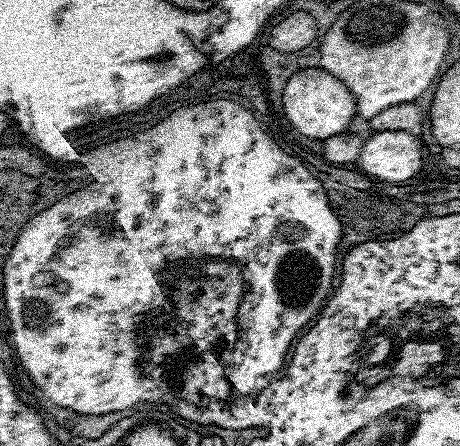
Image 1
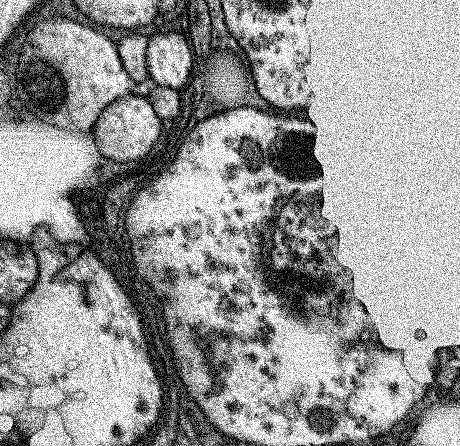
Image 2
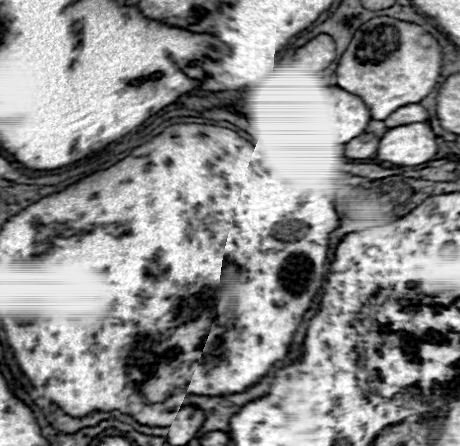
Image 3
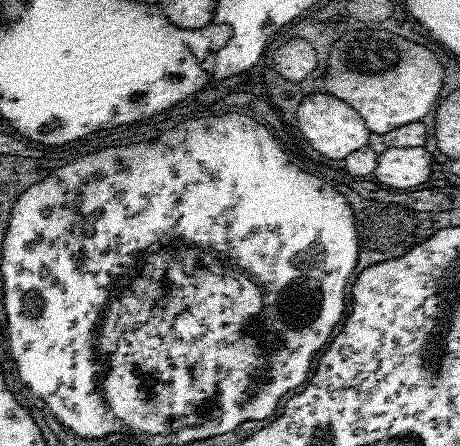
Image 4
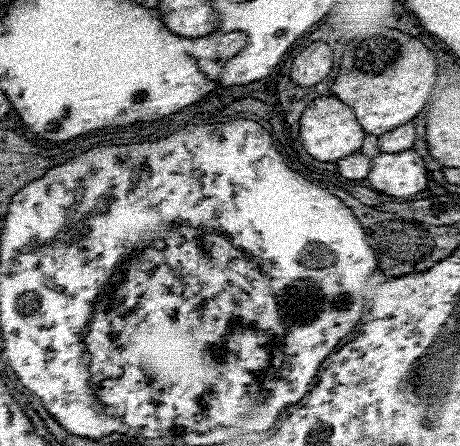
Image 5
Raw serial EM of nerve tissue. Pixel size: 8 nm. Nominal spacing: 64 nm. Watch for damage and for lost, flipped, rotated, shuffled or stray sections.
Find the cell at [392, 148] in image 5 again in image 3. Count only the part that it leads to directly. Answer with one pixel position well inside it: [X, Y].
[407, 115]

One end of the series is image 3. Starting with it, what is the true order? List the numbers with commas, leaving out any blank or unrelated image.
3, 1, 2, 4, 5

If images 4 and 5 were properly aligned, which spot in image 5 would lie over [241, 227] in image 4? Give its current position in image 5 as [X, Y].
[240, 219]

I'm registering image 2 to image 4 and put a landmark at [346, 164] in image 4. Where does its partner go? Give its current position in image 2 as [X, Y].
[169, 116]

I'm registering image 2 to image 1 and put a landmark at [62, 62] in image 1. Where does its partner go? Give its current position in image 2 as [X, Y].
[98, 373]

